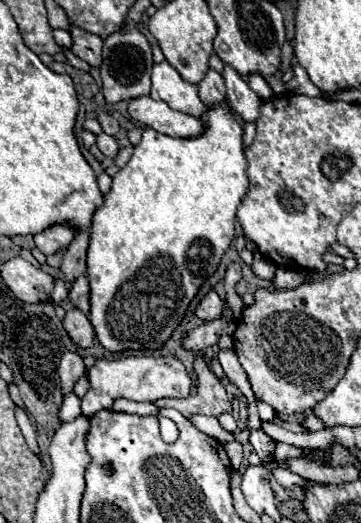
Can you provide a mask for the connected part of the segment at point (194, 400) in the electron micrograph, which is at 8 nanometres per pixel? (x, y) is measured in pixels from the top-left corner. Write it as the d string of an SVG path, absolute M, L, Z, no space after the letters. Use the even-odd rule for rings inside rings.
M196 359L194 371L198 375L196 395L188 395L186 399L162 399L162 401L156 401L156 407L158 409L174 407L184 417L192 417L196 413L214 415L214 417L218 417L220 413L230 413L232 407L226 397L226 391L218 381L218 377L208 369L208 365L202 359Z

